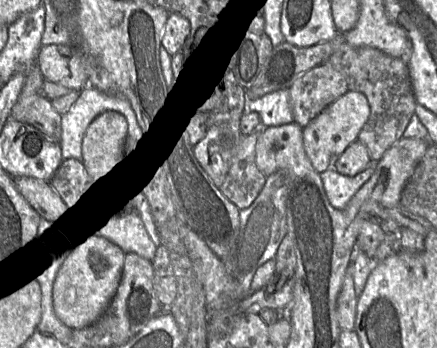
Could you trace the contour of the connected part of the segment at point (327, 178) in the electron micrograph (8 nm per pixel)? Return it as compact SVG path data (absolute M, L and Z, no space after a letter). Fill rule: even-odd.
M376 163L371 164L355 176L342 175L334 168L321 173L321 179L330 204L336 209L344 209L359 189L372 177Z

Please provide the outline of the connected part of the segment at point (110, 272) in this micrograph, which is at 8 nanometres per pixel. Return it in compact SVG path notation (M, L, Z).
M86 237L74 247L55 280L52 294L55 315L64 325L82 329L104 314L118 290L125 256L119 246L99 237Z

